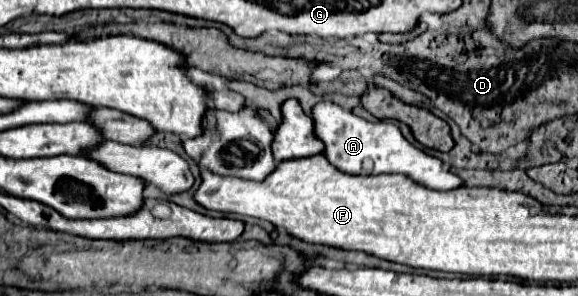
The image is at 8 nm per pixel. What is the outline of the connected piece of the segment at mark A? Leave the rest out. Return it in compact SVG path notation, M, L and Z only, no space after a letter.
M321 101L313 107L311 119L315 123L315 135L325 143L325 157L343 173L351 175L379 175L379 173L403 173L411 177L413 181L419 181L425 187L447 191L463 185L463 181L449 171L449 167L411 145L399 131L395 123L387 121L365 121L357 115L353 115L347 109L341 109L339 105L331 101Z

